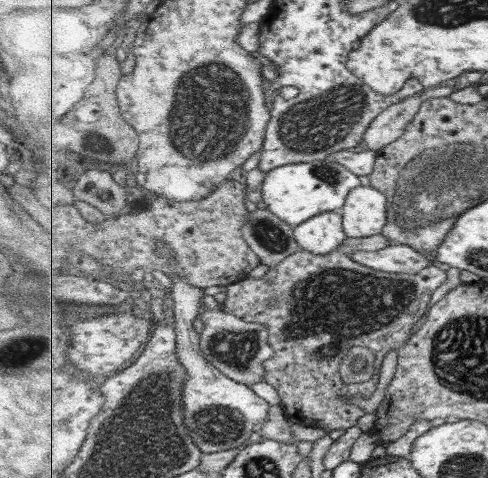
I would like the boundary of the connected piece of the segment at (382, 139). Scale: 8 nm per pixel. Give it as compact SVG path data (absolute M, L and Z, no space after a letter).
M424 88L415 96L389 106L380 116L375 118L363 138L369 150L380 151L403 136L403 132L407 130L407 124L411 123L421 110L426 89L428 88Z

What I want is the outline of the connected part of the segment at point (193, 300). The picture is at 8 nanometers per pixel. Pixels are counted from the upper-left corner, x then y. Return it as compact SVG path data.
M175 275L171 280L175 320L173 328L178 337L178 356L185 371L189 371L184 390L185 425L188 426L193 441L204 453L239 449L249 442L253 431L267 420L271 405L265 398L257 396L253 388L229 378L204 358L204 352L200 348L200 335L193 324L204 310L205 292L200 286L193 286L185 277Z

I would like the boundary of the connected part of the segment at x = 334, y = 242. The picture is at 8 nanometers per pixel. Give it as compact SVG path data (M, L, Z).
M331 211L310 218L294 227L295 238L303 249L313 254L329 254L348 240L341 211Z

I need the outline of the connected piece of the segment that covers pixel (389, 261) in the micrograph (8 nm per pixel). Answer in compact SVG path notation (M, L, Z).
M406 243L391 245L377 251L355 251L351 255L355 262L386 273L417 274L434 263L428 254L421 254Z

